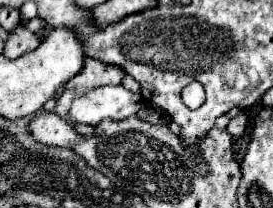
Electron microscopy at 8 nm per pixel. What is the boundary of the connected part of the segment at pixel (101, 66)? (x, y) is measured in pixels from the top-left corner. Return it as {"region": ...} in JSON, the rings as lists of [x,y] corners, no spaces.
{"region":[[[84,58],[82,70],[66,82],[64,92],[58,98],[58,104],[54,108],[56,114],[60,118],[66,118],[70,109],[70,102],[74,100],[74,96],[80,96],[82,92],[88,92],[90,88],[98,88],[98,86],[106,86],[106,84],[120,84],[124,76],[126,74],[118,66],[104,64],[104,62],[92,60],[92,58]]]}

